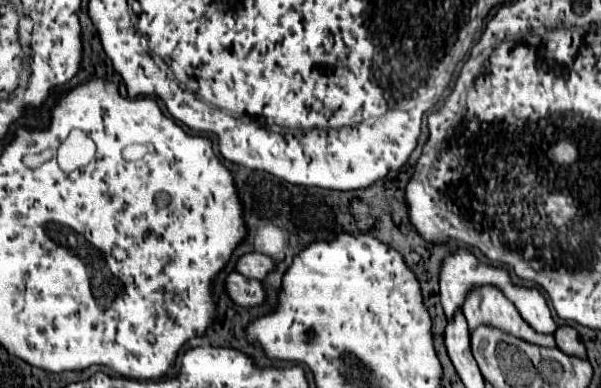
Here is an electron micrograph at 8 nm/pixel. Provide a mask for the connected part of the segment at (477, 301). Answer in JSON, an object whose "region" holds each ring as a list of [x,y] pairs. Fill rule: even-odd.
{"region":[[[493,285],[475,289],[473,293],[469,293],[463,305],[463,315],[467,319],[469,333],[473,333],[479,325],[489,325],[505,333],[513,333],[515,337],[521,337],[523,341],[529,341],[539,347],[557,347],[553,337],[535,333],[521,319],[515,305],[509,299],[505,299],[505,295]]]}

